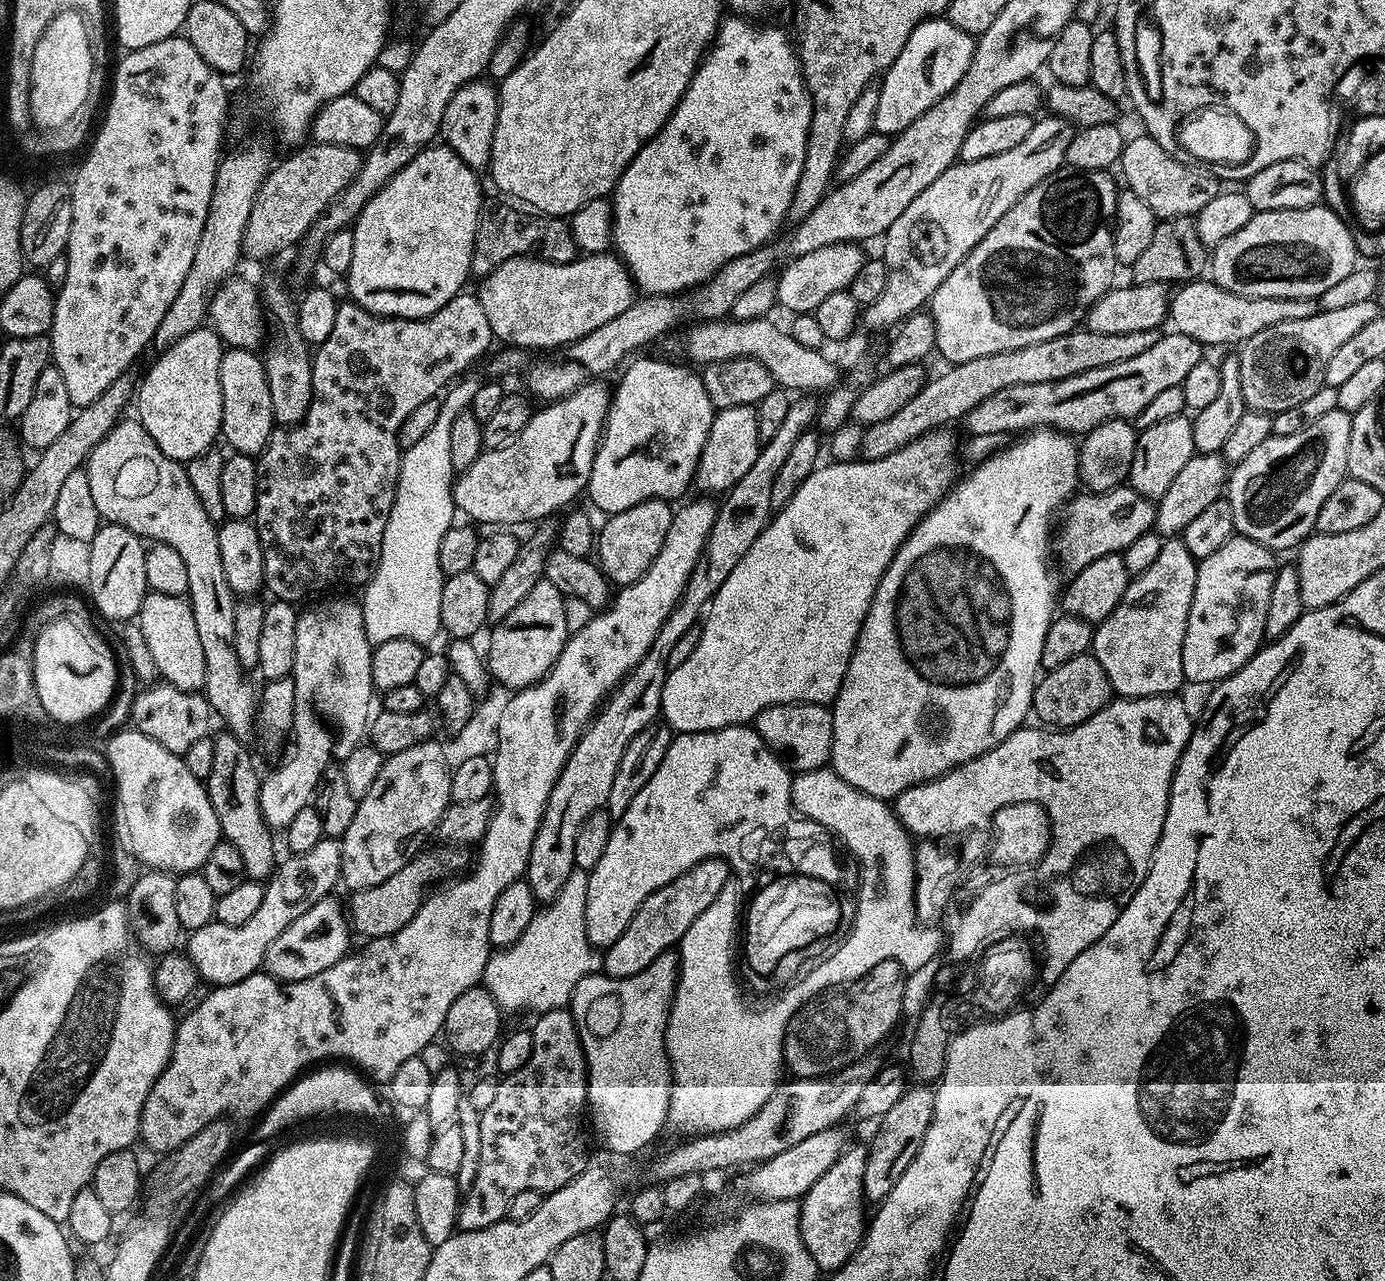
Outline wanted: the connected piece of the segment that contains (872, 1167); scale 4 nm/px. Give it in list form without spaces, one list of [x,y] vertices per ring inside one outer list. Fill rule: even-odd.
[[[927,1084],[910,1086],[898,1098],[891,1110],[881,1116],[875,1125],[876,1133],[872,1136],[872,1144],[867,1145],[866,1174],[864,1175],[864,1198],[868,1202],[879,1202],[894,1190],[894,1182],[902,1178],[906,1166],[914,1162],[918,1150],[922,1146],[922,1138],[926,1138],[926,1130],[930,1130],[930,1122],[934,1118],[934,1098],[936,1088]]]

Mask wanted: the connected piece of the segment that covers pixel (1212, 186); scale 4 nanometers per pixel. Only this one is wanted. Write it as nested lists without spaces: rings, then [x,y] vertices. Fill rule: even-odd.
[[[1139,134],[1127,141],[1122,150],[1118,161],[1118,169],[1124,175],[1127,191],[1138,194],[1138,198],[1142,198],[1142,202],[1146,202],[1150,206],[1150,210],[1160,220],[1169,220],[1175,216],[1191,216],[1195,217],[1196,213],[1202,210],[1202,206],[1206,206],[1206,202],[1210,202],[1210,198],[1214,198],[1222,191],[1222,184],[1217,177],[1211,172],[1200,166],[1193,166],[1191,163],[1183,164],[1180,158],[1173,153],[1165,152],[1164,147],[1158,141],[1153,140],[1147,134]]]

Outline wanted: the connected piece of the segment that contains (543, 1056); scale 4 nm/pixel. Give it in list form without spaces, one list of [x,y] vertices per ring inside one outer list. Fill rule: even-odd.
[[[567,1007],[541,1012],[535,1017],[536,1025],[530,1031],[534,1038],[534,1050],[522,1070],[504,1076],[498,1086],[498,1094],[492,1105],[480,1114],[482,1126],[482,1155],[478,1158],[478,1178],[463,1193],[456,1227],[459,1231],[482,1230],[494,1226],[507,1217],[510,1202],[522,1194],[522,1190],[534,1190],[547,1194],[562,1190],[566,1182],[578,1178],[589,1167],[588,1140],[584,1137],[586,1109],[588,1107],[588,1067],[578,1038],[578,1026]]]

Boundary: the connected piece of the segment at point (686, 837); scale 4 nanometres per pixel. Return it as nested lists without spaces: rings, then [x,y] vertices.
[[[732,724],[729,728],[719,728],[713,732],[681,732],[673,735],[670,746],[666,750],[666,758],[662,758],[662,762],[658,762],[658,770],[654,770],[650,782],[646,782],[646,786],[642,786],[642,790],[638,790],[634,802],[630,802],[630,806],[626,806],[626,814],[615,817],[610,842],[606,842],[606,854],[602,854],[598,866],[594,866],[588,873],[586,938],[592,943],[593,948],[607,950],[614,942],[618,942],[622,930],[626,930],[630,918],[634,918],[634,914],[640,909],[642,902],[646,902],[646,898],[650,898],[650,894],[654,894],[654,890],[662,890],[662,886],[674,882],[674,878],[678,878],[682,874],[686,874],[686,870],[698,866],[698,862],[715,856],[719,860],[740,860],[740,844],[744,844],[744,840],[748,840],[748,836],[764,836],[764,832],[772,832],[772,828],[776,828],[776,824],[780,824],[780,820],[784,820],[784,816],[788,816],[788,809],[792,807],[792,777],[793,773],[788,765],[776,755],[774,750],[770,750],[770,746],[766,746],[764,739],[756,733],[755,727],[748,724]]]

